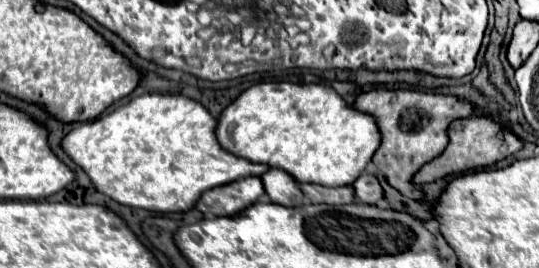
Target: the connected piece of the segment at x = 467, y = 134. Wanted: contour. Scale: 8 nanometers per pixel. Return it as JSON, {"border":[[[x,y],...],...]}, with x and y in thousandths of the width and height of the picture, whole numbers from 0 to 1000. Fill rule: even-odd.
{"border":[[[892,429],[892,437],[844,444],[833,474],[833,541],[829,541],[829,556],[814,586],[807,586],[800,608],[788,608],[777,631],[777,646],[770,653],[766,675],[785,690],[785,683],[811,675],[818,660],[829,660],[829,653],[863,646],[863,638],[889,631],[889,623],[907,623],[911,608],[922,608],[922,601],[929,601],[929,593],[937,593],[937,586],[944,586],[944,578],[952,578],[967,556],[970,556],[970,526],[911,437]]]}

